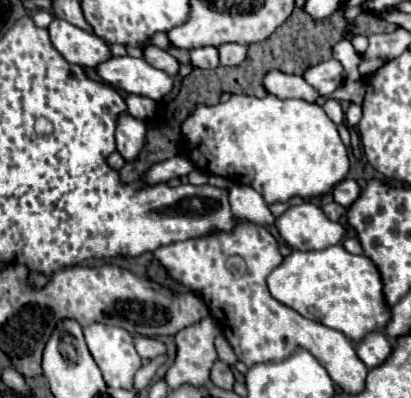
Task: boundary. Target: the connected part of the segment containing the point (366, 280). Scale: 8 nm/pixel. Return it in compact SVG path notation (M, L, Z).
M332 245L320 251L294 249L284 257L284 263L268 275L268 289L274 299L292 307L306 319L314 319L330 329L342 331L356 343L368 333L384 329L390 319L378 267L370 257L352 255L342 245Z

